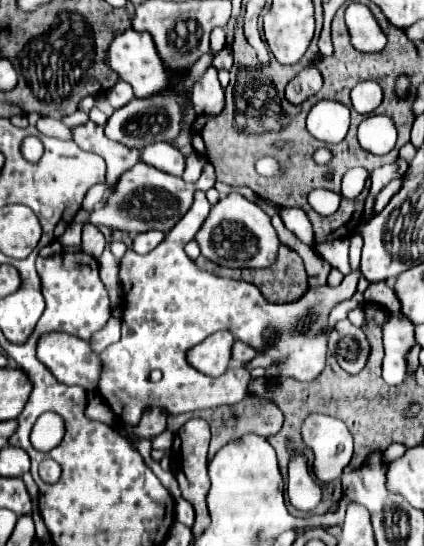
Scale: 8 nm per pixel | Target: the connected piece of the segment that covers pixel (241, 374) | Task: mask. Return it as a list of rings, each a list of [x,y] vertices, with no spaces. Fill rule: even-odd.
[[[195,192],[193,206],[189,212],[179,220],[173,230],[169,230],[163,238],[163,242],[151,250],[149,254],[141,256],[133,250],[127,250],[125,256],[119,260],[119,282],[125,294],[125,310],[121,316],[121,340],[113,346],[107,346],[99,358],[101,358],[101,378],[97,392],[105,398],[109,408],[115,412],[115,416],[123,422],[139,422],[143,410],[147,408],[165,408],[169,414],[183,414],[183,412],[195,412],[195,410],[205,410],[205,408],[217,408],[217,406],[231,406],[237,404],[245,398],[247,384],[252,377],[250,371],[241,367],[237,370],[228,369],[222,376],[209,378],[201,372],[197,372],[193,366],[187,364],[185,352],[211,336],[217,330],[229,330],[235,334],[239,342],[249,344],[255,348],[259,354],[267,352],[279,352],[277,364],[267,368],[267,374],[273,378],[294,378],[299,381],[311,381],[317,378],[323,371],[328,353],[327,347],[327,318],[329,312],[343,300],[349,300],[355,290],[360,270],[352,271],[349,276],[343,278],[343,282],[337,288],[329,286],[317,286],[317,288],[308,288],[307,292],[298,300],[292,303],[271,304],[263,298],[263,294],[249,282],[243,280],[231,280],[231,278],[219,278],[215,274],[203,272],[195,266],[193,260],[187,258],[183,252],[183,246],[187,242],[187,232],[190,235],[196,235],[197,230],[201,228],[201,222],[207,218],[211,204],[207,202],[203,192]],[[306,320],[309,322],[309,336],[301,333],[298,327]],[[273,330],[277,334],[277,340],[269,342],[265,340],[263,332]]]

